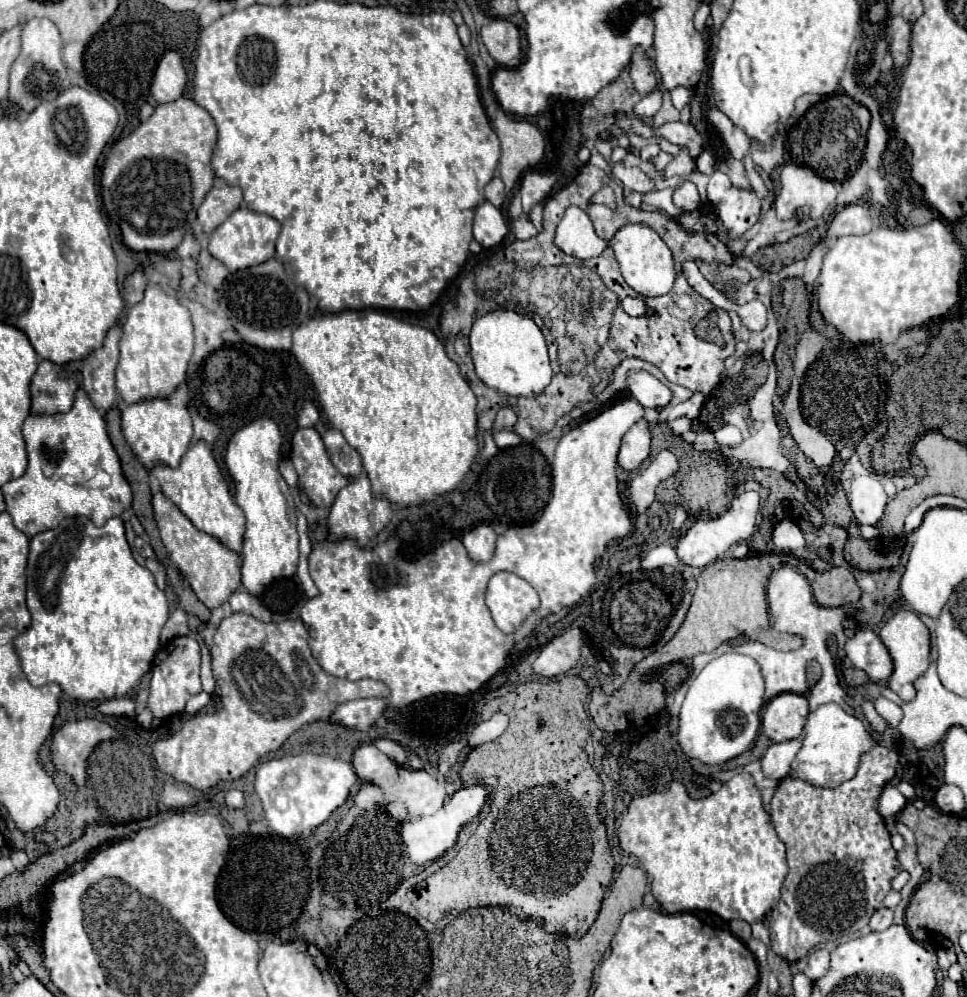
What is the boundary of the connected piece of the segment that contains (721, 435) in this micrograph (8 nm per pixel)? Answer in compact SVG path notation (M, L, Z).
M725 425L714 432L716 441L724 446L734 447L742 442L741 433L732 425Z

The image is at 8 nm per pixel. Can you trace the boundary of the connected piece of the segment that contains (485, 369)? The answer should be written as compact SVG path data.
M495 311L479 317L473 323L469 343L477 377L501 393L533 397L539 395L553 377L541 329L533 323L533 319L517 315L515 311Z

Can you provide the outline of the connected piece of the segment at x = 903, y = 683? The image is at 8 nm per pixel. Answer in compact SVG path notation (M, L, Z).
M899 609L879 631L881 641L885 643L885 647L889 649L889 655L893 659L893 675L889 679L889 687L905 701L911 701L915 697L915 689L913 689L913 681L925 673L925 669L929 667L929 629L927 625L919 619L919 615L915 611L909 609Z

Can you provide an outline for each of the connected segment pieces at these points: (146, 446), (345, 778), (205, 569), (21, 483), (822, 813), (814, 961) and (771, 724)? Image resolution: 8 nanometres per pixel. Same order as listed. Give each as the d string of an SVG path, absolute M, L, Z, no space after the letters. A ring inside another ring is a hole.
M183 381L167 397L143 399L139 403L127 405L125 411L121 411L121 427L133 453L147 469L151 469L155 463L177 467L193 437L193 423L189 415L189 385Z
M283 755L269 759L257 767L255 795L263 803L269 827L281 837L311 835L327 817L345 803L349 789L355 785L357 775L353 765L341 757L317 755Z
M163 493L153 495L153 511L155 511L155 521L159 525L161 541L163 541L165 549L167 549L169 557L179 567L179 571L185 575L185 579L193 587L195 595L209 609L215 609L221 603L225 603L231 597L231 593L235 593L241 587L243 555L239 551L233 551L227 545L223 545L217 537L199 531L179 511L179 507L171 499L167 499Z
M83 385L75 391L73 407L67 413L29 415L23 437L29 465L19 479L7 481L1 491L15 527L27 537L57 527L69 515L87 515L101 527L107 519L131 507L131 487L107 435L105 419Z
M873 747L861 757L855 777L841 783L839 787L823 789L797 777L785 777L779 783L771 799L771 821L775 825L777 835L787 847L789 875L783 883L781 899L769 917L771 949L775 955L783 957L789 963L797 963L821 943L841 941L843 937L855 935L869 923L871 915L881 907L883 897L891 891L893 877L897 877L901 871L897 853L891 847L889 831L885 829L885 823L877 813L877 799L883 787L895 777L895 769L897 753L885 747Z
M817 949L807 957L807 967L805 967L805 975L811 981L821 979L825 973L829 971L829 951L827 949Z
M781 693L767 703L761 717L761 727L763 733L775 743L797 739L803 735L807 715L809 701L805 695Z

